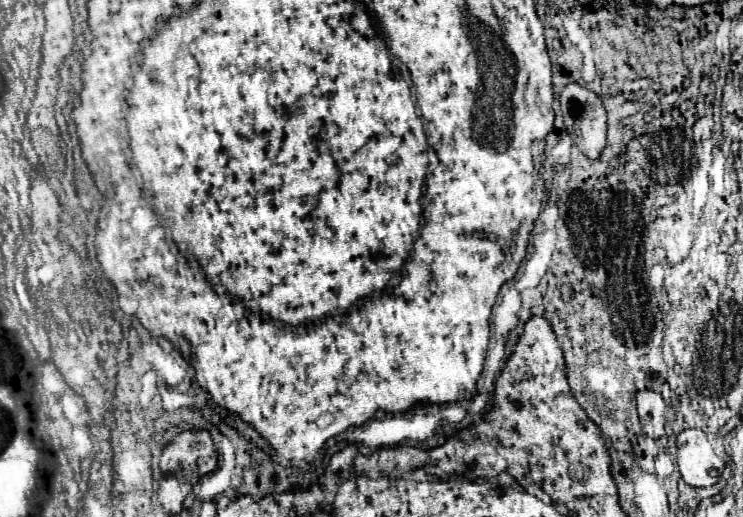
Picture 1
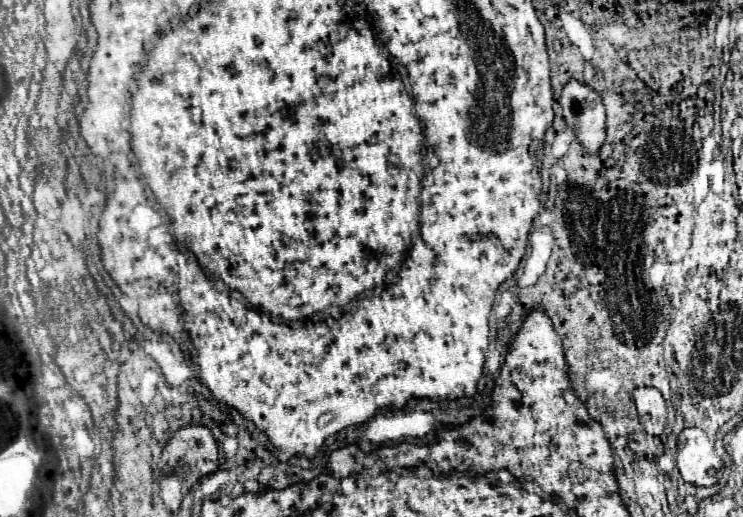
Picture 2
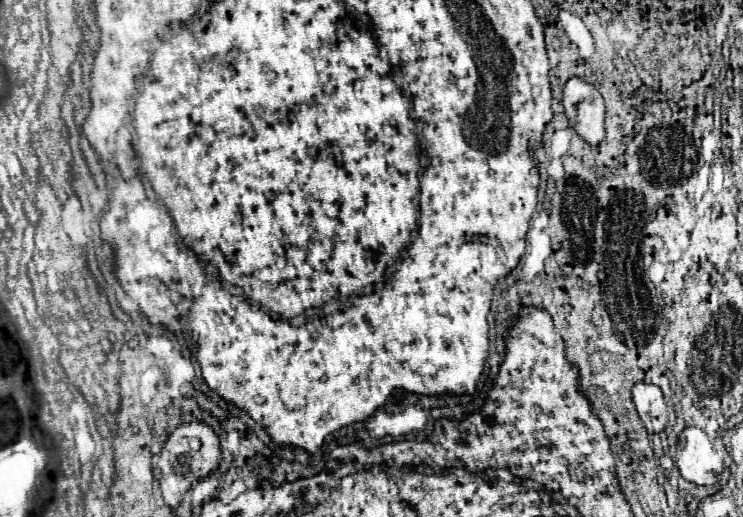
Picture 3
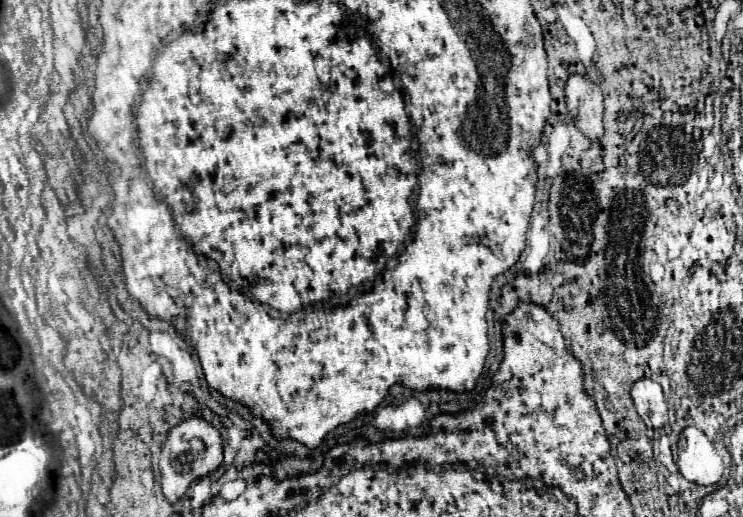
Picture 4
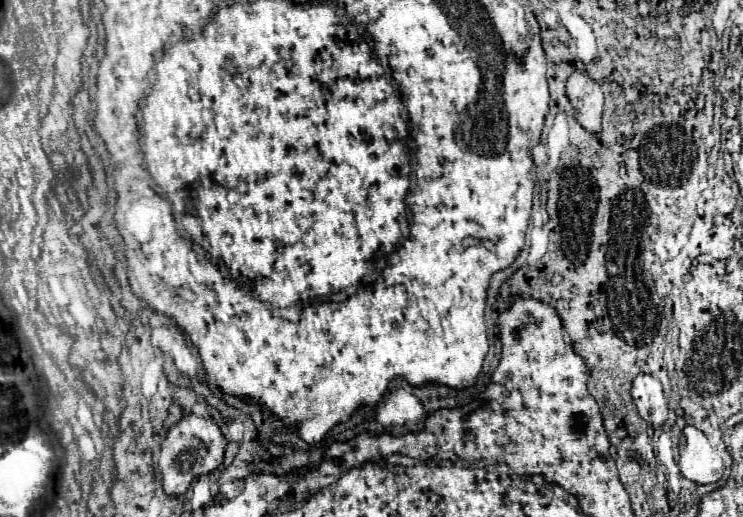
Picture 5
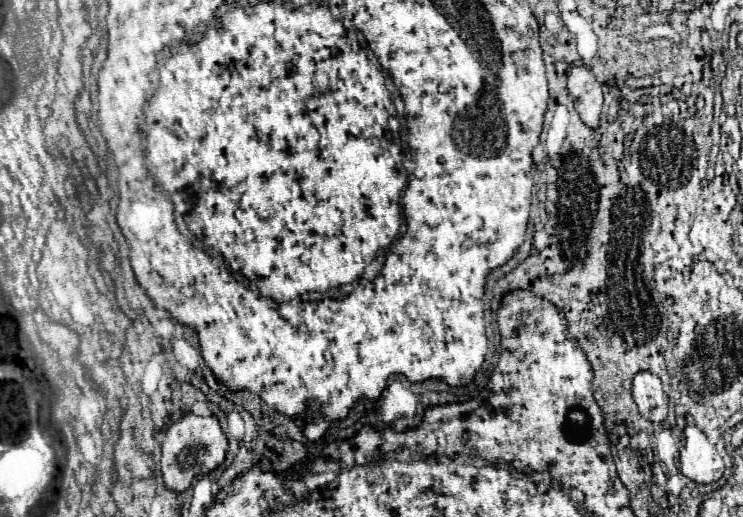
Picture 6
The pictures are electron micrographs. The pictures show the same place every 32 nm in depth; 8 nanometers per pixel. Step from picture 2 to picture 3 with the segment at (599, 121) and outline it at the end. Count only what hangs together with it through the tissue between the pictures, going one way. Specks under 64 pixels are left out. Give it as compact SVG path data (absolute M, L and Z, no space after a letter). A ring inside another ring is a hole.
M570 78L564 86L562 106L576 134L590 148L598 148L604 140L604 100L598 88L582 78Z

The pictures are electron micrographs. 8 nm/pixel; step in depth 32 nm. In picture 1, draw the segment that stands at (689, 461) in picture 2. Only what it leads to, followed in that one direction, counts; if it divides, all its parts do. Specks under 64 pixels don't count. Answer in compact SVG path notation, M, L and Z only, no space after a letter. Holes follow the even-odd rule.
M684 430L676 438L678 470L686 484L702 488L714 486L720 480L724 462L714 454L706 434L702 430Z

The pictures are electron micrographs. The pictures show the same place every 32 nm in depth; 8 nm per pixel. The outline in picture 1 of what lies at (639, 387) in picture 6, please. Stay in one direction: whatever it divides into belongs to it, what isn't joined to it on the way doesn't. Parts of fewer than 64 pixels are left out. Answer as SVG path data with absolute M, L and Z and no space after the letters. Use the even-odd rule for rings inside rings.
M642 390L636 394L636 402L638 402L638 416L640 416L640 424L642 430L648 438L658 440L664 436L664 412L666 412L666 404L662 400L660 394L652 392L652 390Z

